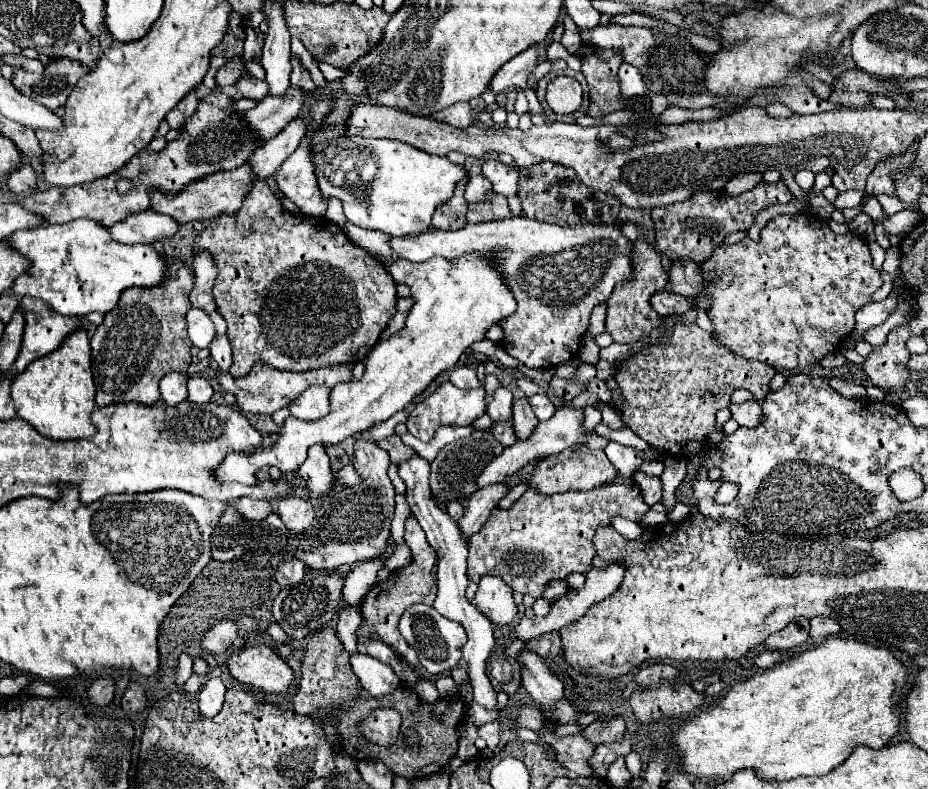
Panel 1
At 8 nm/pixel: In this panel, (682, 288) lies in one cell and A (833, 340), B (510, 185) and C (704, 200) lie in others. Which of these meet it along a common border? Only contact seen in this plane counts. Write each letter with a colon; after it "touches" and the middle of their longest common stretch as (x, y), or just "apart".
A: touches (703, 278)
B: apart
C: touches (687, 259)

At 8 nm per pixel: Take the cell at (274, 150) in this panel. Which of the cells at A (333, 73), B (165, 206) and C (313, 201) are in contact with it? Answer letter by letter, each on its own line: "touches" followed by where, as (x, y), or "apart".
A: apart
B: touches (251, 171)
C: touches (289, 155)

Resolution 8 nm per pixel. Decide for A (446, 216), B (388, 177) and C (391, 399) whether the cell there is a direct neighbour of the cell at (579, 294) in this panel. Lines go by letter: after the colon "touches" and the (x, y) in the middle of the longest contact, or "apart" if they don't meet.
A: touches (448, 228)
B: touches (409, 234)
C: touches (479, 253)

